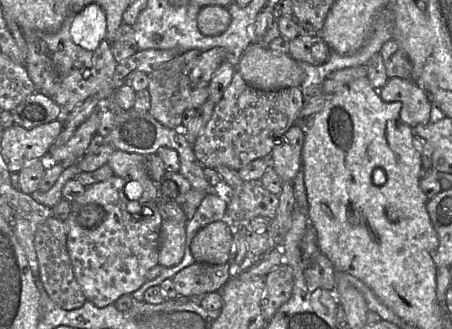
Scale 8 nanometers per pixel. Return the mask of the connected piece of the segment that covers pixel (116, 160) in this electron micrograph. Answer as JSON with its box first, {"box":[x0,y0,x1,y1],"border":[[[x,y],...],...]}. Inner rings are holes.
{"box":[107,149,157,204],"border":[[[115,149],[107,164],[116,176],[126,181],[137,182],[141,186],[142,195],[138,199],[141,201],[140,204],[146,202],[157,203],[155,182],[149,176],[145,155]]]}

